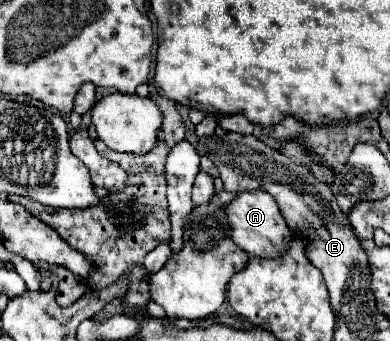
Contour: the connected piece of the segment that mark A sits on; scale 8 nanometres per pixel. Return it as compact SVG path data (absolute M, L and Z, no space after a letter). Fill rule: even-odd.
M261 190L239 192L229 204L225 204L225 218L231 230L231 240L249 256L261 256L261 258L279 256L279 252L287 248L287 240L291 238L289 226L285 224L285 218L281 216L273 196Z

